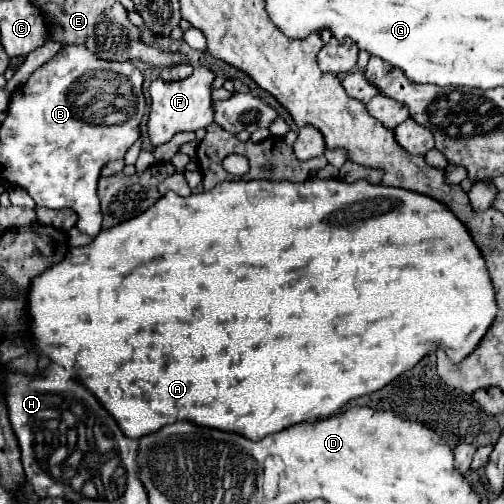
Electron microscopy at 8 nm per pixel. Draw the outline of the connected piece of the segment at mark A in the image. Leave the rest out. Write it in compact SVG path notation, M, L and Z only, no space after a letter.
M320 178L304 184L238 180L222 182L212 190L193 193L188 198L166 192L138 218L102 230L92 244L71 246L60 264L48 268L30 282L26 306L30 326L27 350L38 358L48 356L56 366L76 366L74 380L98 398L120 430L132 440L140 440L146 434L158 432L162 426L180 420L260 440L262 436L310 418L318 420L336 414L352 398L376 392L402 372L414 368L416 362L436 350L438 344L452 362L460 362L474 350L474 346L478 346L490 328L496 310L498 306L494 302L494 288L488 278L486 262L482 254L478 254L478 246L474 246L470 232L444 204L410 190L380 184L374 186L368 182L348 184L342 180Z

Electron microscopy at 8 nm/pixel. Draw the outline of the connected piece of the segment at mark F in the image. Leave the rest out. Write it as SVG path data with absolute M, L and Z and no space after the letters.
M196 68L186 80L164 82L156 78L150 82L150 116L148 116L148 136L152 146L162 146L172 140L178 132L196 132L198 128L206 128L214 122L212 110L212 94L210 86L214 80L214 72L208 68Z

